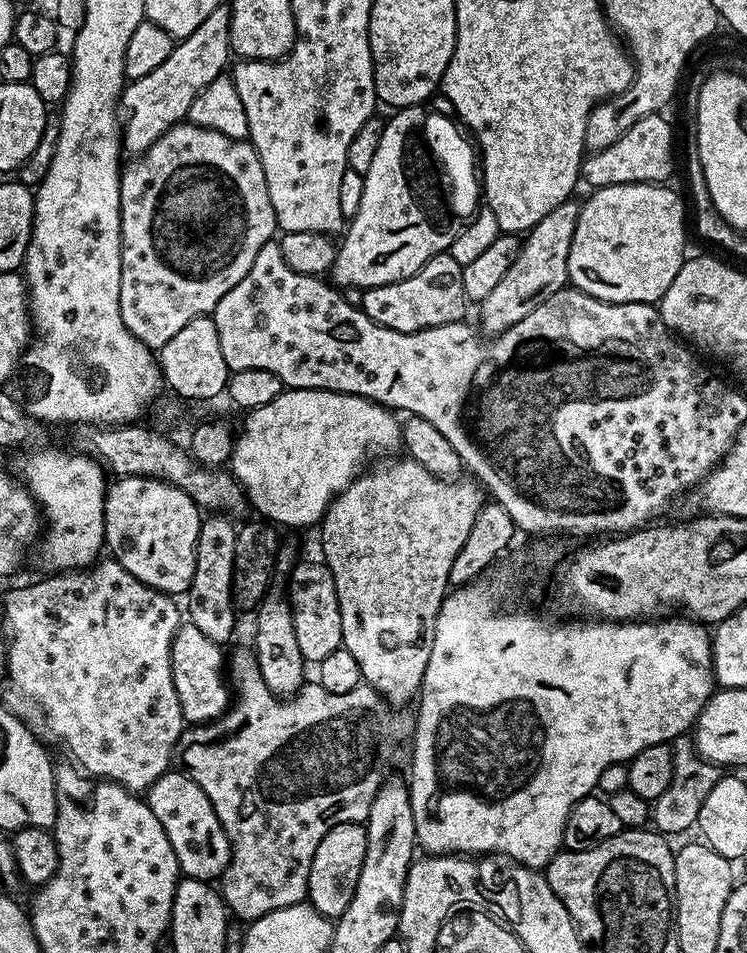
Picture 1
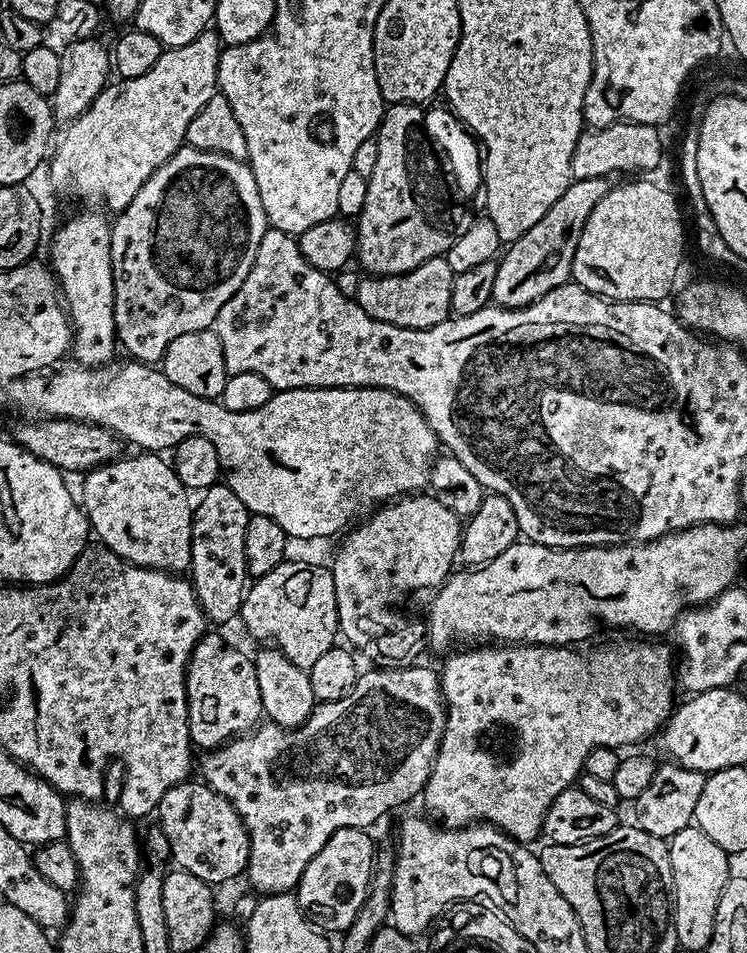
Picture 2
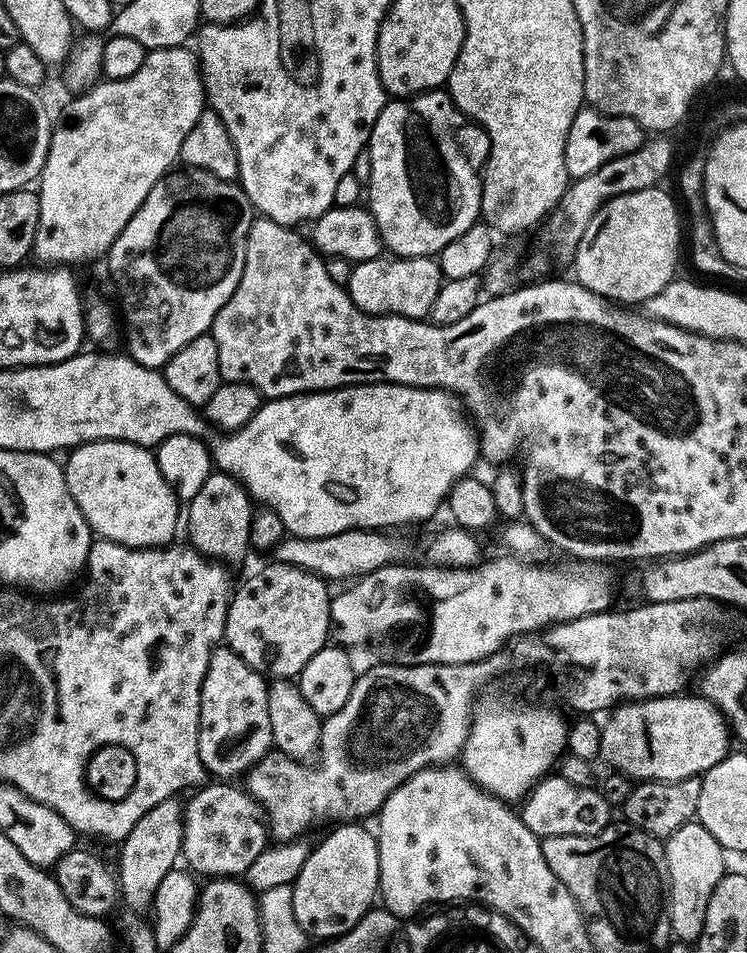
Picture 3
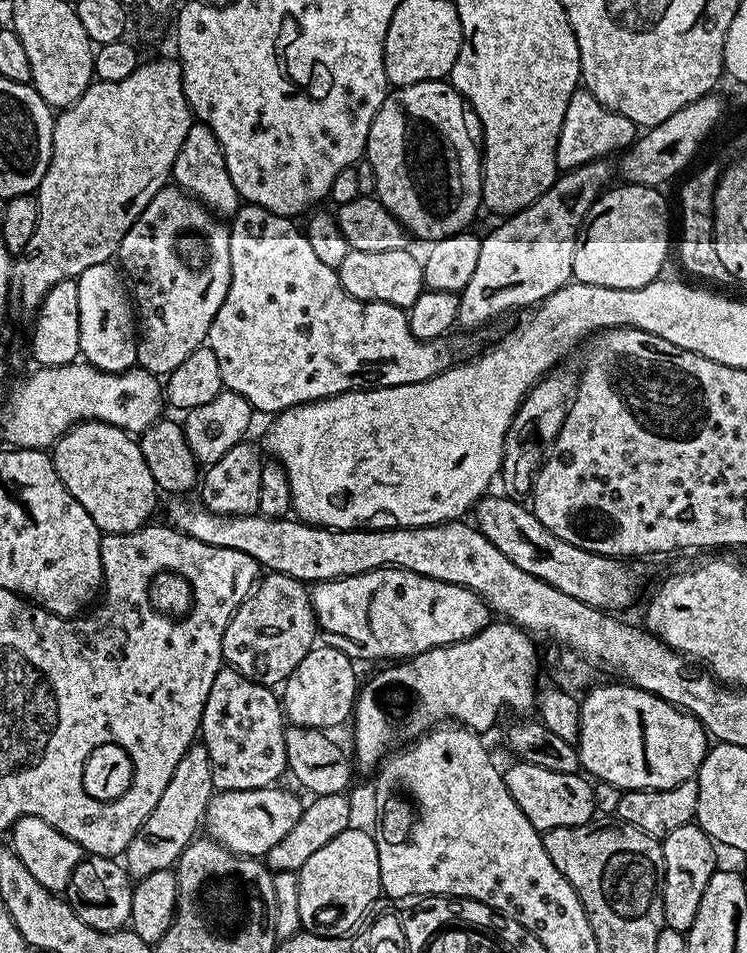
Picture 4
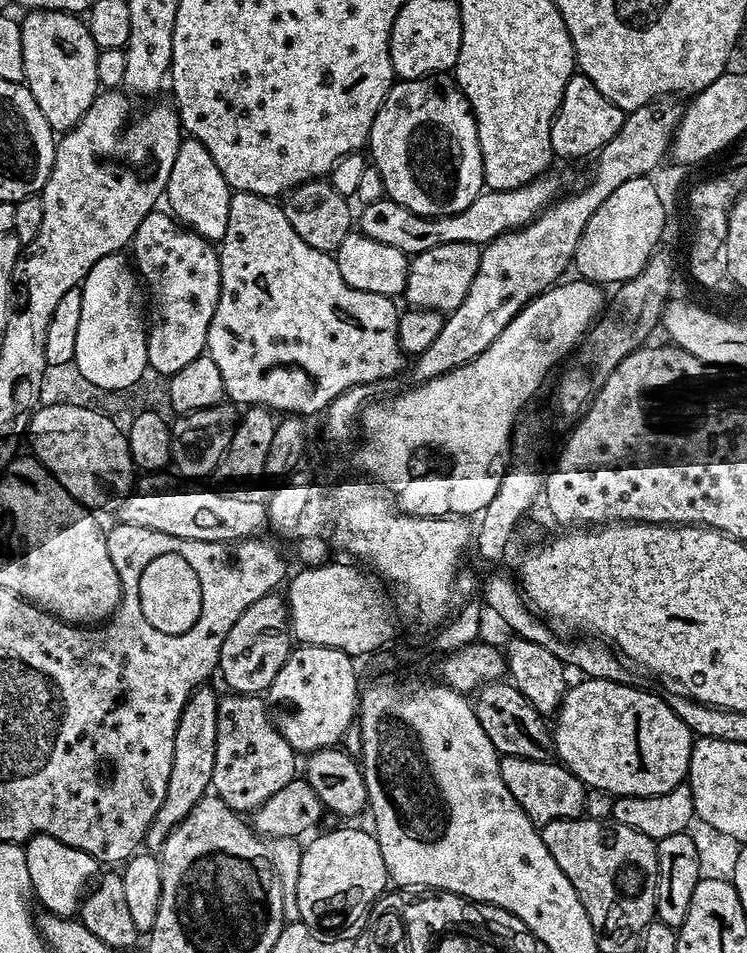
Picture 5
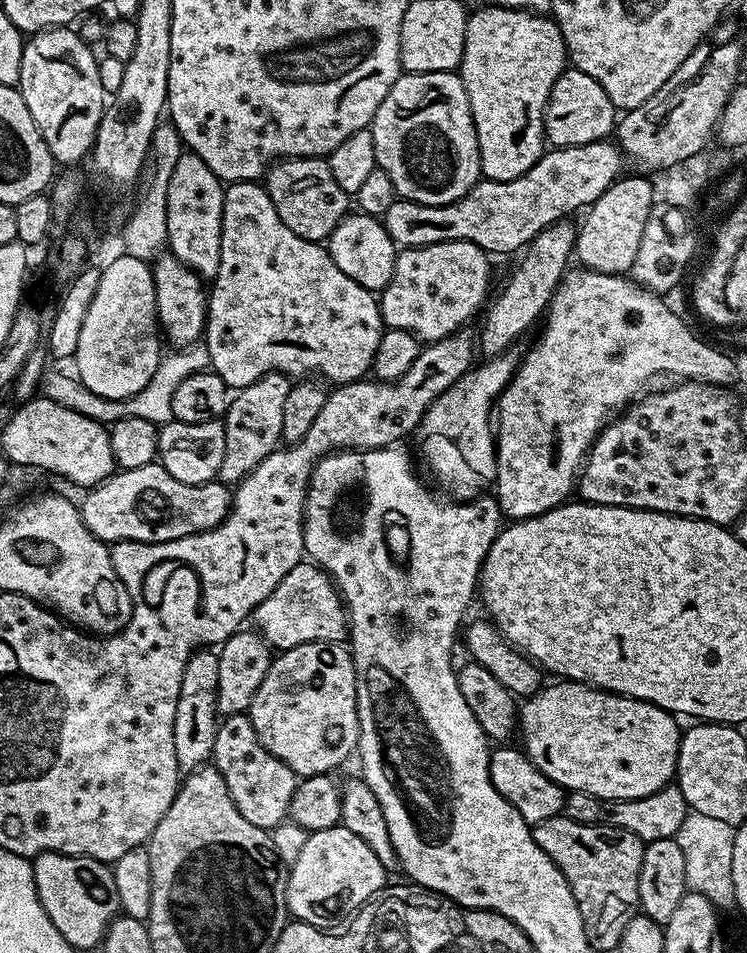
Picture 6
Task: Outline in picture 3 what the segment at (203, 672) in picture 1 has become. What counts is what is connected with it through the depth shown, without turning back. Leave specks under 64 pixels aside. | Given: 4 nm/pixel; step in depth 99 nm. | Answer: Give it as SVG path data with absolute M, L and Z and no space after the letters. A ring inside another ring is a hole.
M218 646L210 654L206 678L200 691L200 729L198 754L205 773L228 782L231 776L243 777L262 757L273 751L270 728L269 681L261 672L255 672L234 650Z

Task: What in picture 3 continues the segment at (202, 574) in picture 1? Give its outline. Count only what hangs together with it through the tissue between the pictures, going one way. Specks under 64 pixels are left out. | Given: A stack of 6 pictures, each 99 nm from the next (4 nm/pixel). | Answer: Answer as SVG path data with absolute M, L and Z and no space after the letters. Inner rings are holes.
M213 470L206 478L202 490L186 504L187 543L196 548L209 560L218 560L225 566L240 564L244 555L250 552L250 522L254 501L240 481L229 472Z

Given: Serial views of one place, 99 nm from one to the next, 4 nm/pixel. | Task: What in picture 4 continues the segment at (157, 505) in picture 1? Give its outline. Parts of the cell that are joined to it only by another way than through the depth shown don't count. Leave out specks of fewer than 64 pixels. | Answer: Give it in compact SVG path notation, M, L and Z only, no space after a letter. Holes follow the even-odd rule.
M97 420L76 424L56 441L50 455L64 488L94 518L101 533L133 532L153 519L158 489L139 443L129 433Z

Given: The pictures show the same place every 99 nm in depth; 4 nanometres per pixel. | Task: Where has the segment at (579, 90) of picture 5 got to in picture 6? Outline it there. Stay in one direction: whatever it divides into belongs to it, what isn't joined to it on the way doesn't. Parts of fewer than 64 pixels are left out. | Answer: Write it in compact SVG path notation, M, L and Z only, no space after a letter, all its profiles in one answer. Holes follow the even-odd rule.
M565 67L550 90L544 111L544 134L552 148L582 146L590 142L608 140L618 124L618 109L610 102L606 90L582 70Z

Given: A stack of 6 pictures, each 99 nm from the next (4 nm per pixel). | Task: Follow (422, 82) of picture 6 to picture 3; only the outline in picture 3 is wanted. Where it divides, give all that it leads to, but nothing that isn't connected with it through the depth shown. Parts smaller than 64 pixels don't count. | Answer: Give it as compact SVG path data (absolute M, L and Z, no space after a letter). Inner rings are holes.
M433 90L421 92L419 96L411 98L389 99L384 105L382 114L378 114L378 118L374 122L366 149L370 154L370 178L366 182L366 207L378 226L385 249L393 256L435 257L443 248L450 246L450 242L454 242L454 238L458 238L458 234L466 234L466 230L470 230L470 226L474 226L481 219L480 186L482 180L477 169L475 172L472 169L471 162L464 157L464 152L460 149L459 142L452 137L452 112L454 113L454 105L452 97L448 95L447 91Z

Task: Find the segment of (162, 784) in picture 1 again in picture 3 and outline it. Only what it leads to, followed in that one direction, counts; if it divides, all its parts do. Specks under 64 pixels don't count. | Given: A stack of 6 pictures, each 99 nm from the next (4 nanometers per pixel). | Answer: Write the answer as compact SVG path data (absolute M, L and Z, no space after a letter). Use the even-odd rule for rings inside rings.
M228 782L207 783L197 789L189 801L185 803L183 846L181 855L187 867L197 875L206 878L236 878L245 875L246 870L268 846L270 832L267 827L267 816L264 808L253 799L245 789L234 787Z

